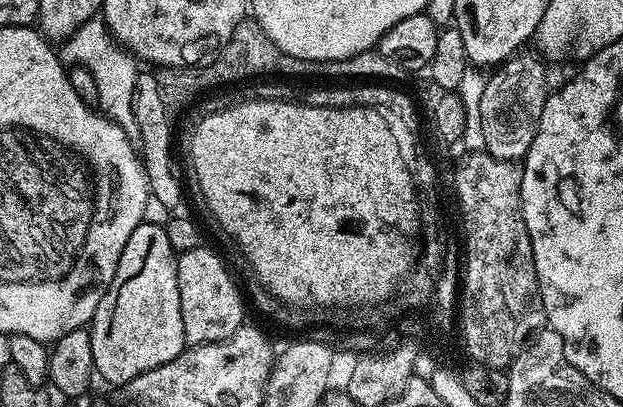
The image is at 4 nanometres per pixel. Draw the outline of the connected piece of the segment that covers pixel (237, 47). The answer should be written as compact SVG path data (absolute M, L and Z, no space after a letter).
M247 18L236 26L236 30L232 30L225 44L209 62L188 68L159 67L154 77L156 86L160 86L160 98L164 98L164 106L171 114L178 114L199 94L224 84L249 82L255 78L306 78L306 68L310 68L312 60L307 60L305 64L302 64L303 61L304 58L284 54L284 50L280 50L280 46L276 46L276 42L264 34L257 20Z

